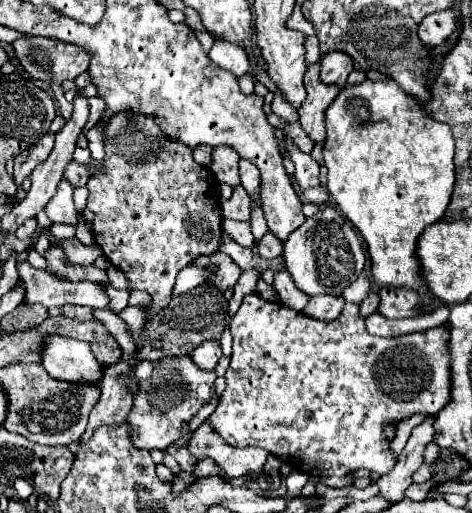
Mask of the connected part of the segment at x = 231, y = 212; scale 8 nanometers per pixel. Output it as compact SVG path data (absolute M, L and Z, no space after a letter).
M242 186L234 188L234 194L230 200L220 204L222 218L230 220L240 220L240 222L250 222L250 198Z

